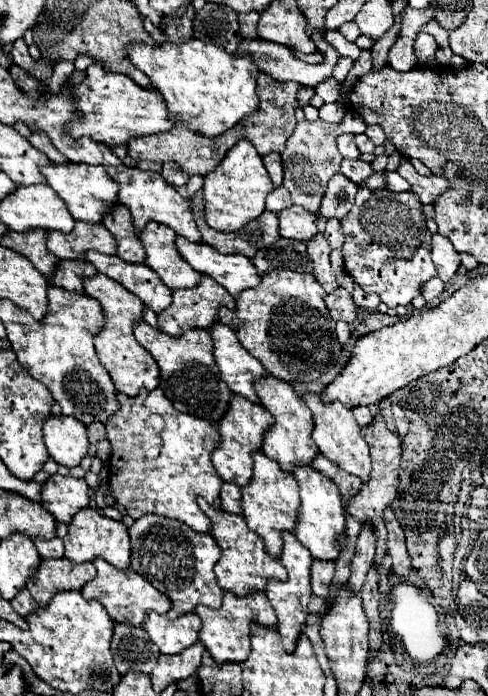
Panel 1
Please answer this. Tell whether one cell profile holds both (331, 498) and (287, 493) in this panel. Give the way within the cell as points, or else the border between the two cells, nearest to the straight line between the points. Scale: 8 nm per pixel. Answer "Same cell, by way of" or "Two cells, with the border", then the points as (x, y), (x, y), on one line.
Two cells, with the border (293, 472), (293, 475), (295, 476), (295, 479), (298, 483), (301, 498), (301, 506), (298, 510), (298, 521), (294, 533)

